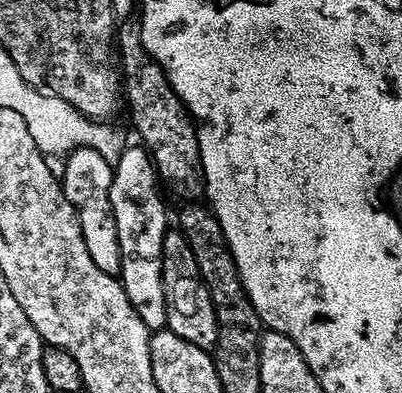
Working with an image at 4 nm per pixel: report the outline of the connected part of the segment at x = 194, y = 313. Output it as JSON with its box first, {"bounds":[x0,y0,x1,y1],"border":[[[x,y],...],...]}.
{"bounds":[162,230,218,349],"border":[[[168,230],[164,234],[162,281],[166,303],[166,328],[184,338],[184,342],[192,342],[192,346],[213,349],[218,337],[218,319],[214,313],[210,291],[200,278],[200,270],[196,266],[196,254],[192,254],[188,238],[184,238],[184,234],[177,230]]]}

